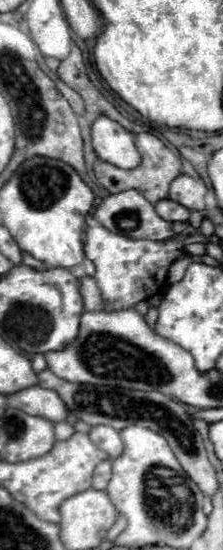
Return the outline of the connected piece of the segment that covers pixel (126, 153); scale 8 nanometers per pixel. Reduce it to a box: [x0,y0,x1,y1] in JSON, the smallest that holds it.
[92,115,140,169]

